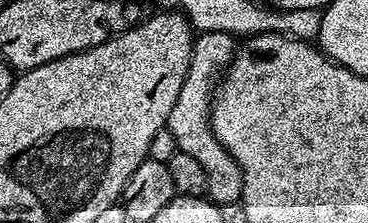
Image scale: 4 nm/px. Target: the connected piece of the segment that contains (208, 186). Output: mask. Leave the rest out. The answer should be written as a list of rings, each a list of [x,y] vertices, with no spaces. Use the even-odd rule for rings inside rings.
[[[200,33],[192,43],[192,58],[190,67],[186,71],[186,79],[182,83],[182,91],[178,91],[178,99],[168,116],[167,129],[170,135],[174,135],[174,143],[179,152],[190,155],[198,163],[198,167],[204,173],[204,188],[207,200],[214,205],[229,207],[228,205],[237,204],[242,195],[242,171],[238,163],[218,143],[218,139],[212,133],[212,123],[210,120],[210,110],[212,108],[212,98],[214,90],[224,72],[232,63],[234,56],[234,37],[229,33]]]

